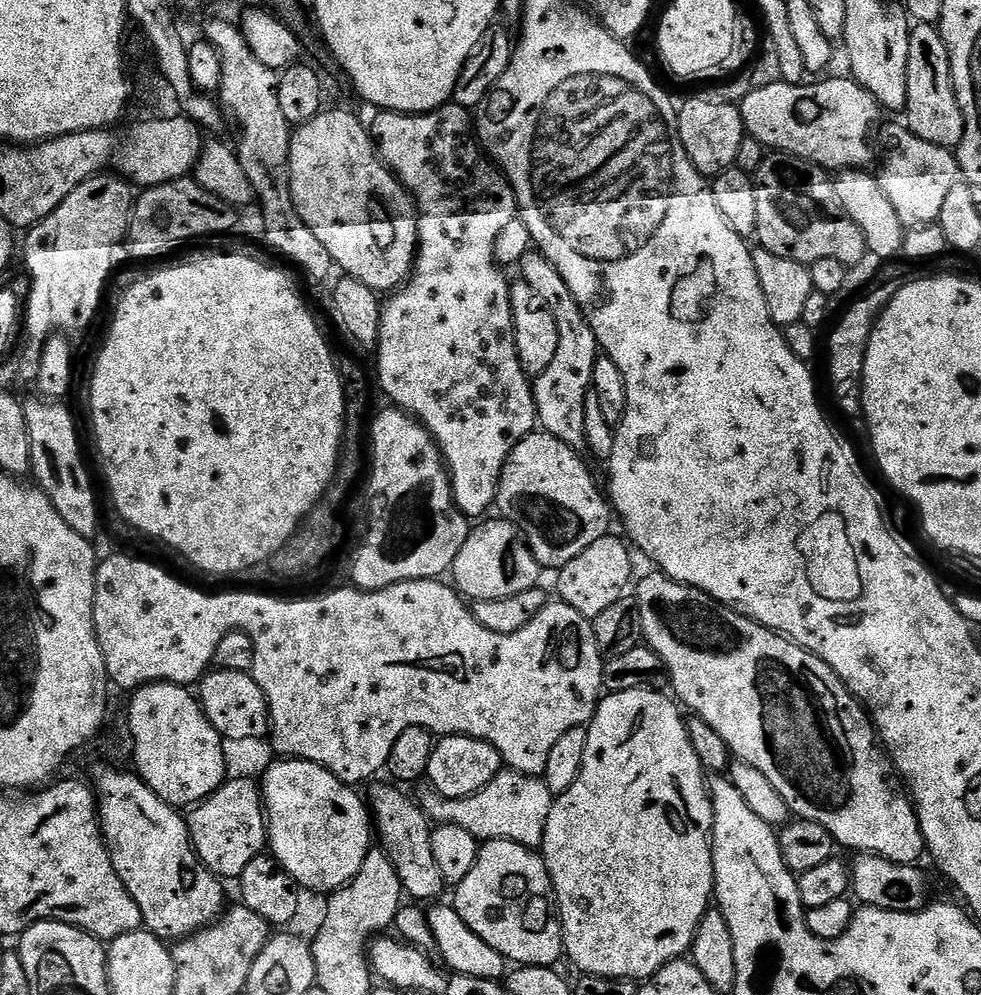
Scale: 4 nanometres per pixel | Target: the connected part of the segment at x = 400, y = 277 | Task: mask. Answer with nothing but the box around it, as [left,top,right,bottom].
[288,108,418,294]

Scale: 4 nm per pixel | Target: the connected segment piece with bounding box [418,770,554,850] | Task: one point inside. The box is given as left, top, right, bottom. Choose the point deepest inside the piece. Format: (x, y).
(513, 807)

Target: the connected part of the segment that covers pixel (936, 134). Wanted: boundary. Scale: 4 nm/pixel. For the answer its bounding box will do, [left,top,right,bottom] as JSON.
[906,24,964,148]

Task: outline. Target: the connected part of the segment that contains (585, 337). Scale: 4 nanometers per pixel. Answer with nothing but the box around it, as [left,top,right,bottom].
[519,250,598,441]

